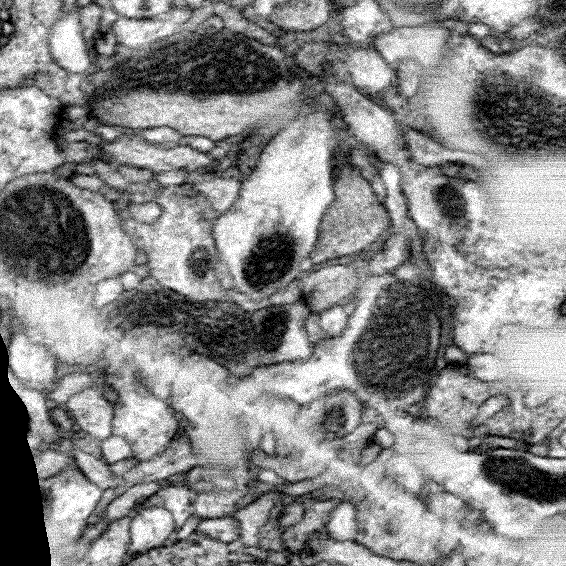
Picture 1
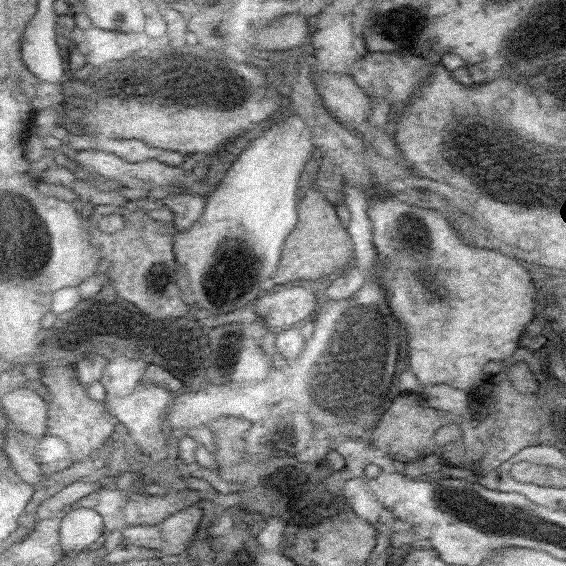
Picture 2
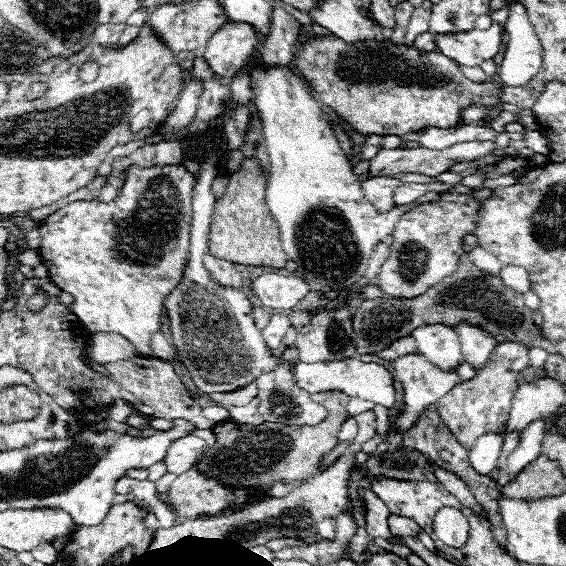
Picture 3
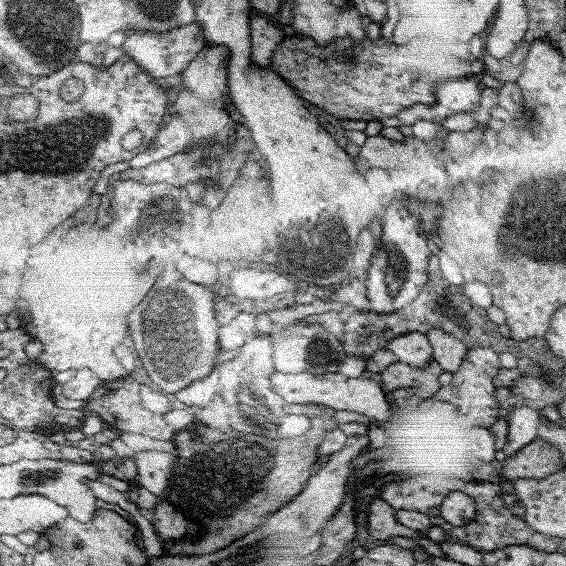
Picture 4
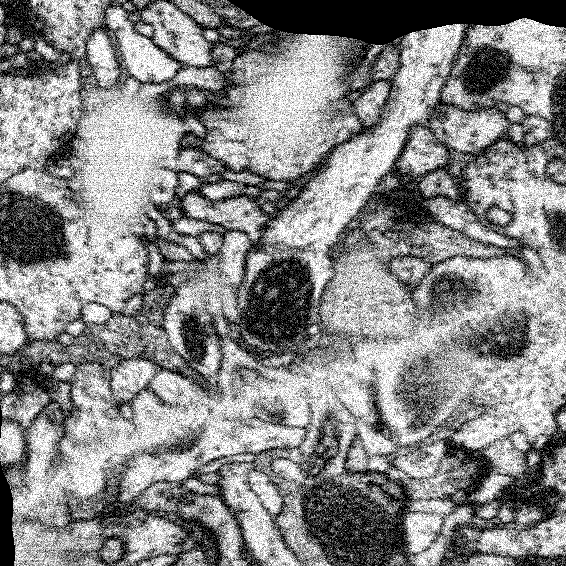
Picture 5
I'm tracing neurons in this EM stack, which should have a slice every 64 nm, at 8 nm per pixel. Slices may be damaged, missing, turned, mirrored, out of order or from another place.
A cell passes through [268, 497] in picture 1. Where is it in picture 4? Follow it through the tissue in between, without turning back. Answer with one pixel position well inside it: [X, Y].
[382, 525]

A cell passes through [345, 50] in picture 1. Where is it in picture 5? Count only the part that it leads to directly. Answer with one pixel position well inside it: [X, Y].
[422, 155]

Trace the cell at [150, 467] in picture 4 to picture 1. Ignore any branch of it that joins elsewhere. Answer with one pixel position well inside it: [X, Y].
[401, 468]

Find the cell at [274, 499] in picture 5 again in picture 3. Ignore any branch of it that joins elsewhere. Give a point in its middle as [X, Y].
[347, 431]

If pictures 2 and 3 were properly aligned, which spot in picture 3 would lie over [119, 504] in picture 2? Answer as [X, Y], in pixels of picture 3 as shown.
[422, 496]

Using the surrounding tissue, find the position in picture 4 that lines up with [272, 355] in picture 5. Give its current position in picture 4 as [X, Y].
[313, 284]

